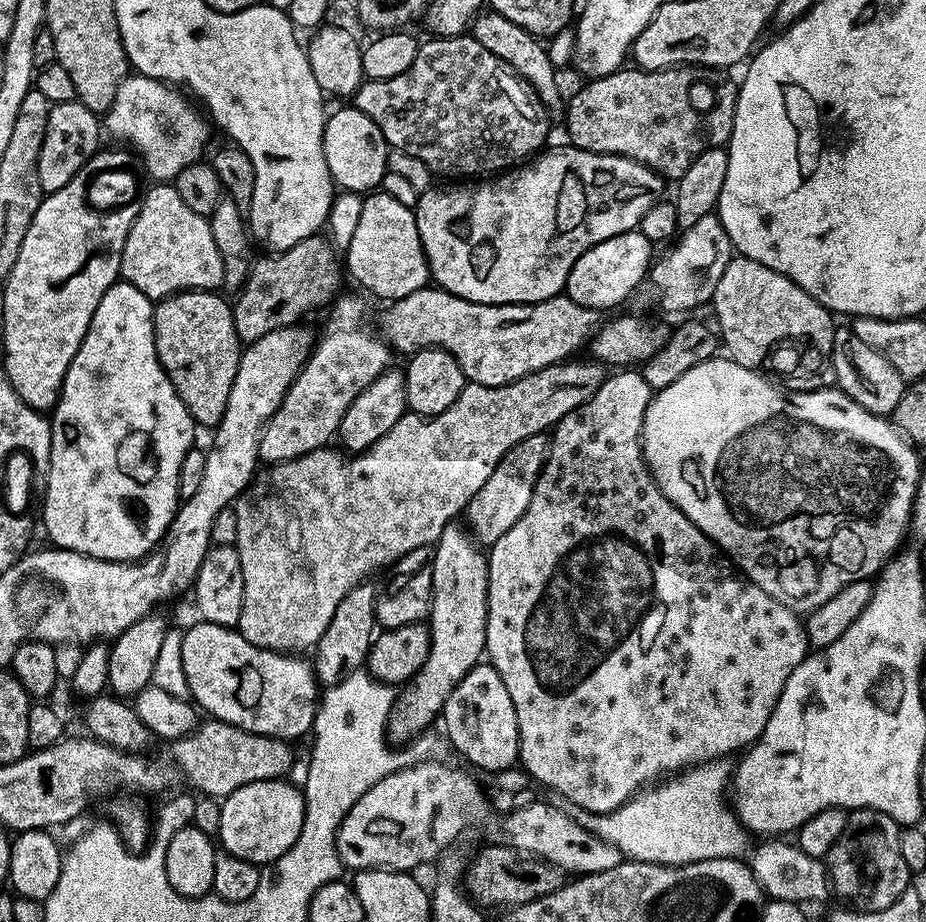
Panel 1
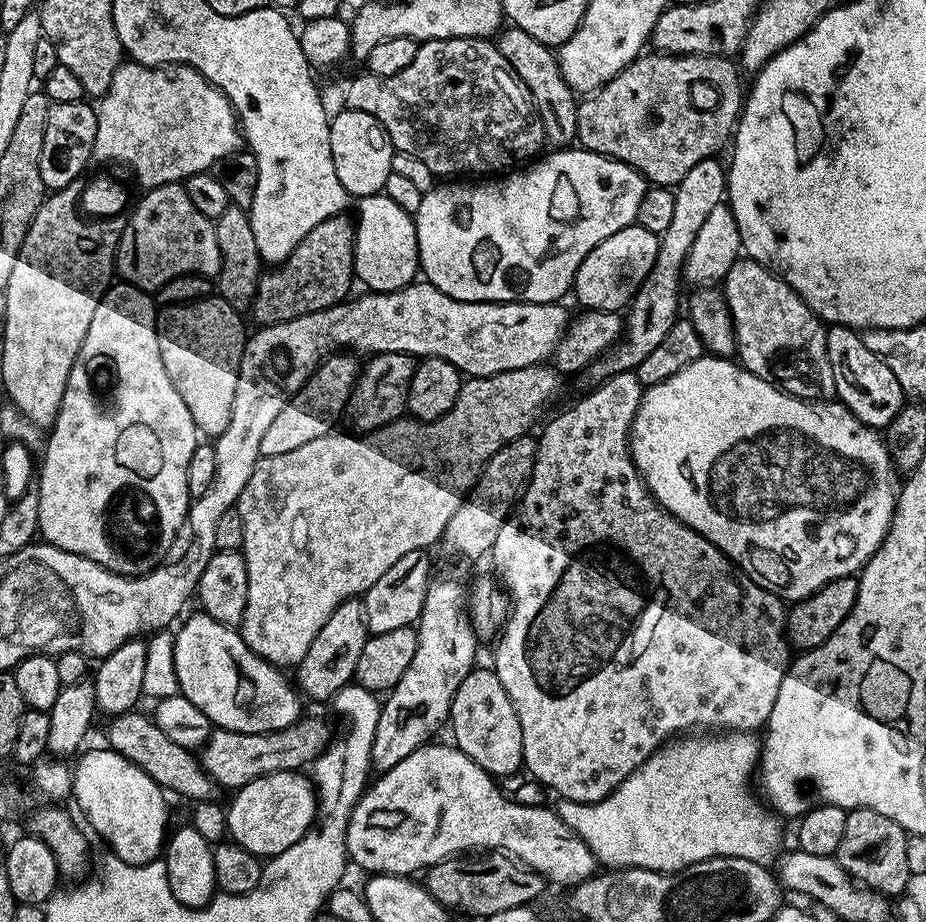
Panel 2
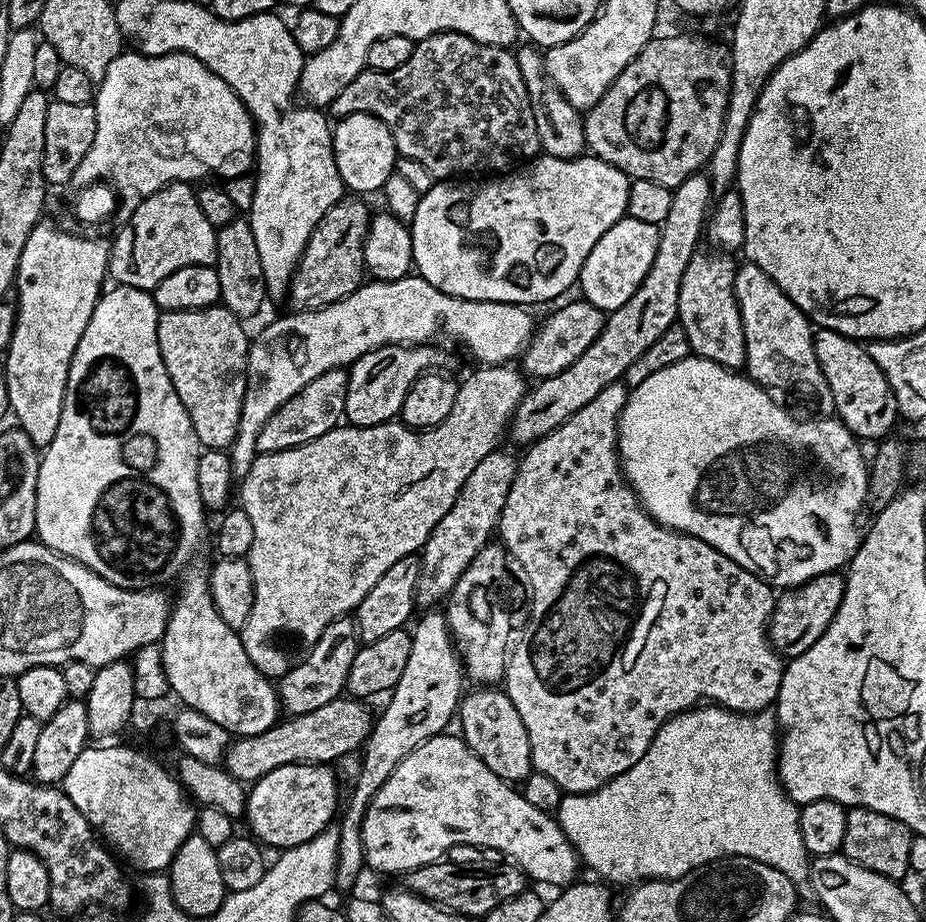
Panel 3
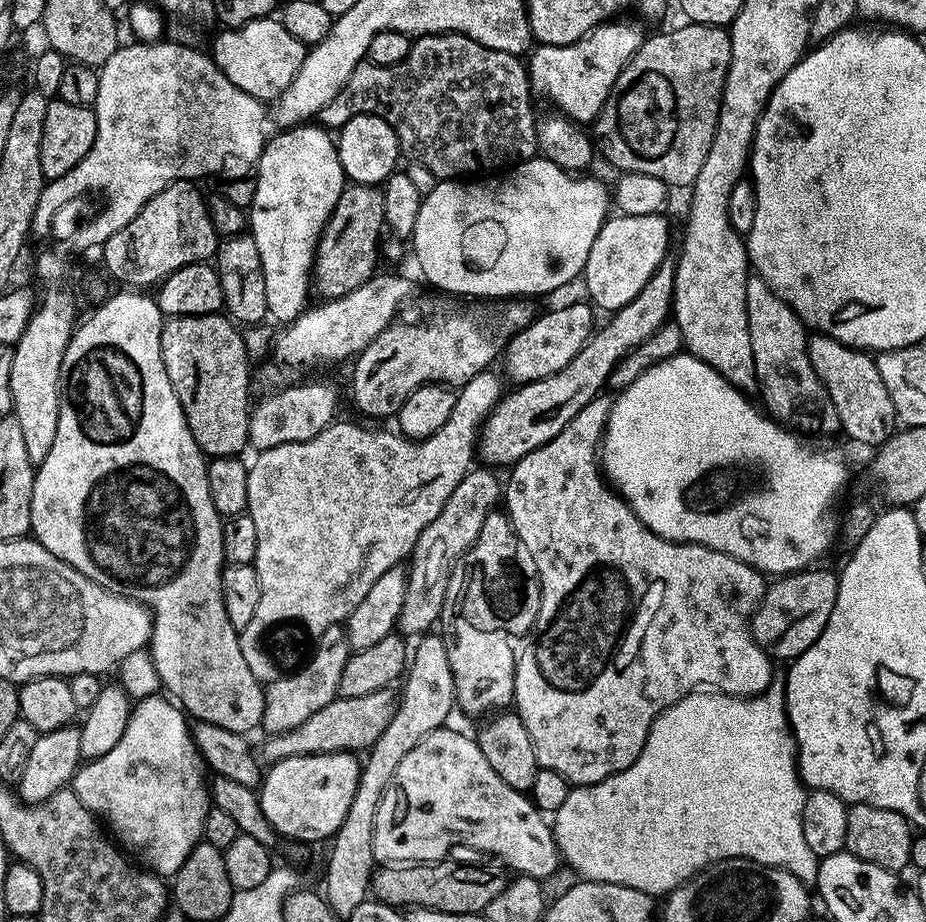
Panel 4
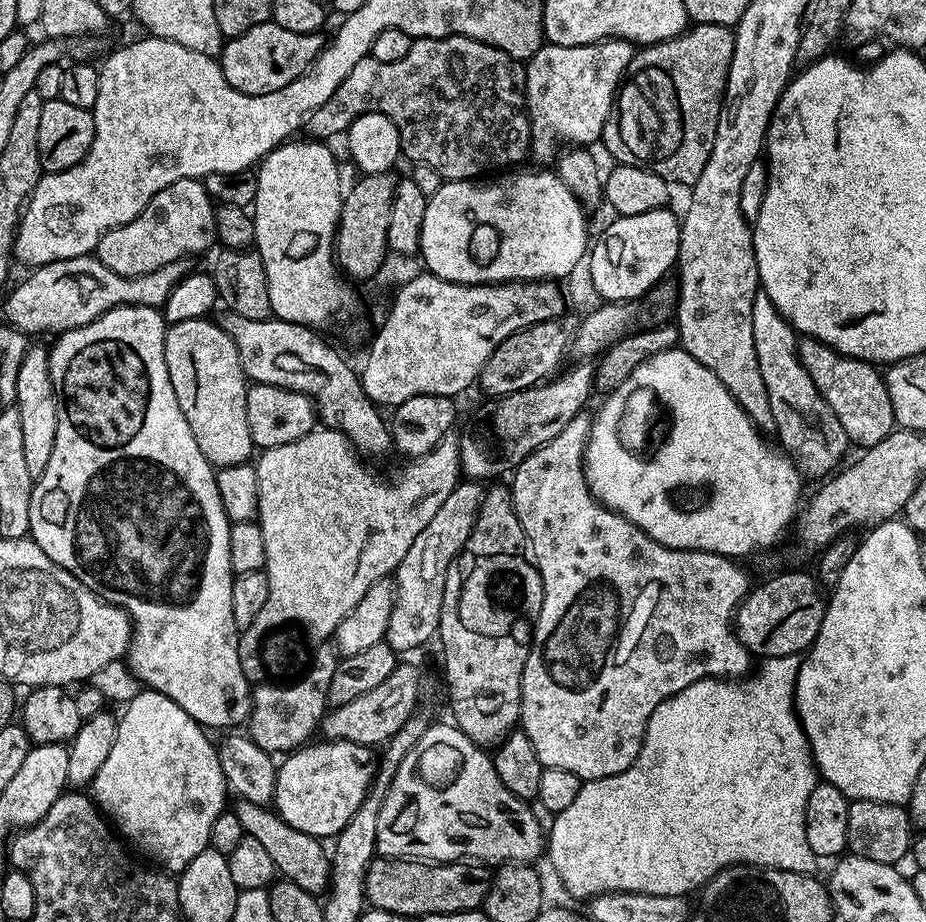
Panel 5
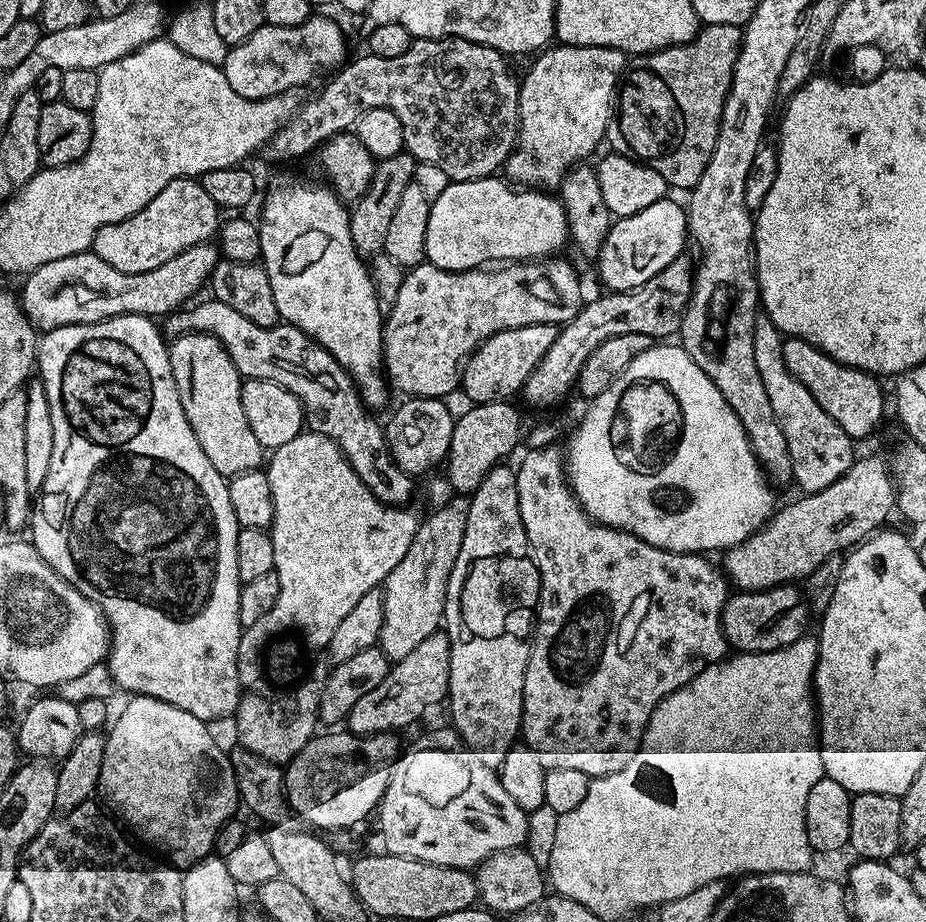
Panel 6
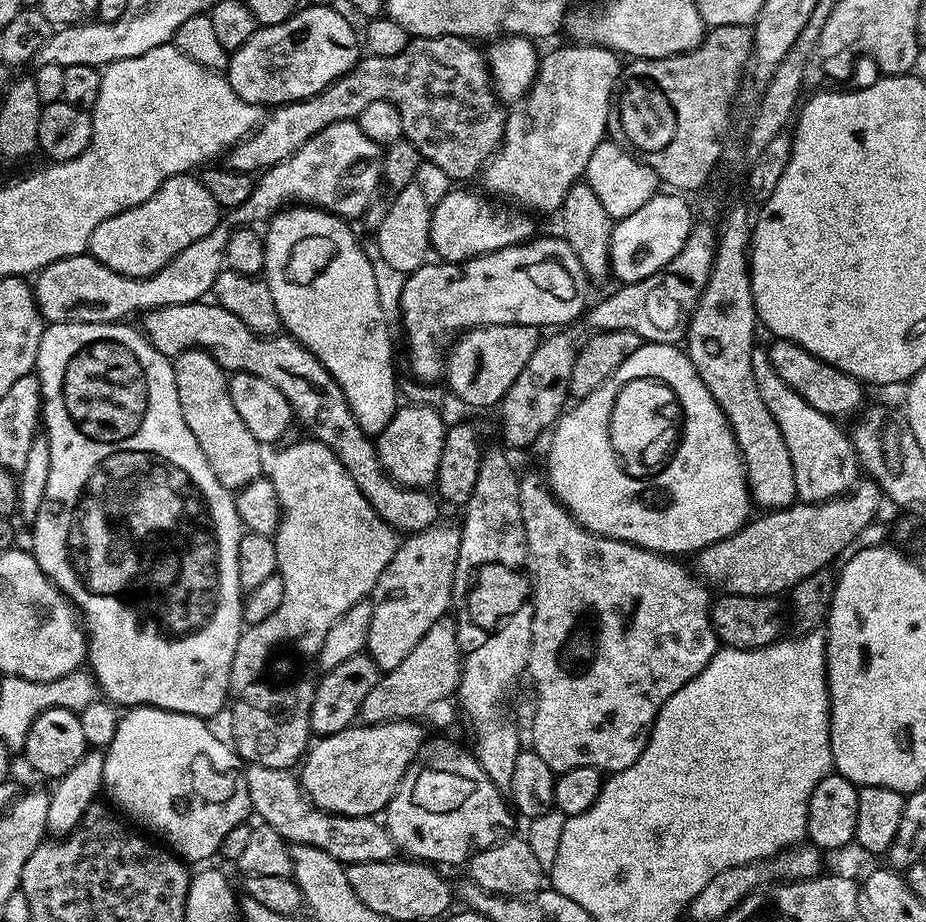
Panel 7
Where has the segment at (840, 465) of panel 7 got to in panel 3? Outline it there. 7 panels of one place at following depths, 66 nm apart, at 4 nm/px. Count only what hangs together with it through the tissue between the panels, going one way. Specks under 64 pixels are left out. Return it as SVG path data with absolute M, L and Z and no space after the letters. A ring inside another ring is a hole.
M741 263L734 278L734 294L742 314L742 334L746 342L744 368L749 380L777 398L789 396L796 404L809 408L809 413L828 418L836 411L830 382L818 366L814 354L814 325L786 294L756 264Z

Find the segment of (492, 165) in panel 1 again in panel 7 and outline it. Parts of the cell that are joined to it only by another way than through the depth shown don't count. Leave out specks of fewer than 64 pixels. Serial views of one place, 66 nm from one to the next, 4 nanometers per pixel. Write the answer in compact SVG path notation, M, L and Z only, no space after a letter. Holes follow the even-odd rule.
M417 36L409 39L406 50L402 50L402 54L394 54L394 58L365 55L349 67L352 69L345 76L326 85L317 96L292 100L274 109L269 116L267 113L251 136L245 136L234 147L227 149L227 167L236 172L262 173L278 162L286 162L290 154L302 150L302 146L306 146L306 142L310 142L318 130L326 130L326 126L334 126L334 122L356 120L362 110L370 106L370 102L390 102L390 106L394 106L402 118L403 139L409 140L424 160L434 162L434 166L442 166L442 170L446 170L454 182L470 179L500 151L506 119L505 105L492 87L492 74L488 70L485 53L481 49L479 52L472 44L475 43L463 36Z

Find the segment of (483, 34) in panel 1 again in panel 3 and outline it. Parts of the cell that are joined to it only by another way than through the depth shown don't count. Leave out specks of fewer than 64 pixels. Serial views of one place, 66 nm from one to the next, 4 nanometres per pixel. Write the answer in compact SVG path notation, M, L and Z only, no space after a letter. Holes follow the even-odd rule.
M535 46L527 47L517 47L514 55L518 70L522 74L522 82L526 86L526 94L530 98L530 110L534 114L534 126L540 139L541 153L563 160L574 160L585 155L584 118L581 109L570 106L566 94L562 94L562 90L558 90L555 82L548 77L544 52Z

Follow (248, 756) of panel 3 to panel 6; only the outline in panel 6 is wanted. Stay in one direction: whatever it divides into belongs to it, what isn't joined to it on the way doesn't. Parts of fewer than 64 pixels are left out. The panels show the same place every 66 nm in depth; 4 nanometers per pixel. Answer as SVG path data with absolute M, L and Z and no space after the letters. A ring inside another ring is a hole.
M443 630L430 634L406 658L395 661L389 667L386 678L374 686L366 698L361 698L350 710L346 721L347 731L354 736L378 736L392 734L395 728L412 724L427 708L443 701L448 695L450 682L450 642Z

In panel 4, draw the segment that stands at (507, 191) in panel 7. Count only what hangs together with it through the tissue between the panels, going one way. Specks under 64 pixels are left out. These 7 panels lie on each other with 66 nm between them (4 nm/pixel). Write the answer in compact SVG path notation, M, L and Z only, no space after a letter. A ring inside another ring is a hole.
M605 22L573 44L540 44L537 52L531 53L532 61L527 61L533 93L540 95L541 92L552 103L549 105L553 109L563 112L581 126L595 121L614 82L618 82L618 74L622 74L632 55L646 39L638 25L616 23L620 22Z

